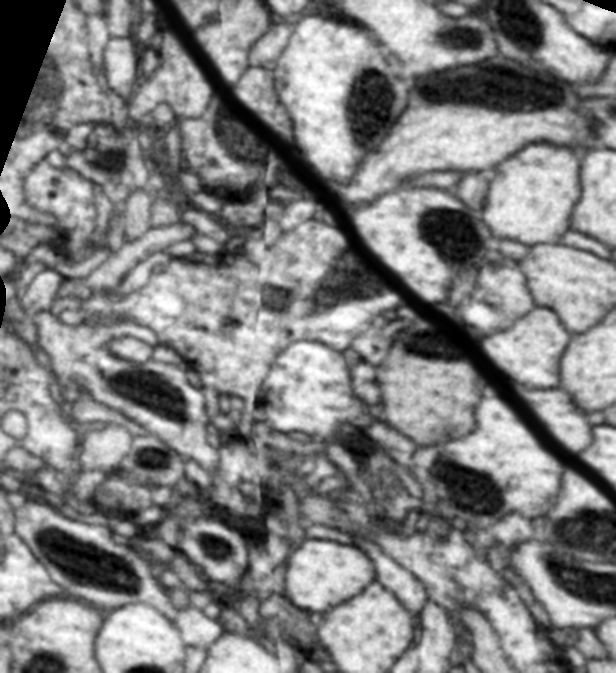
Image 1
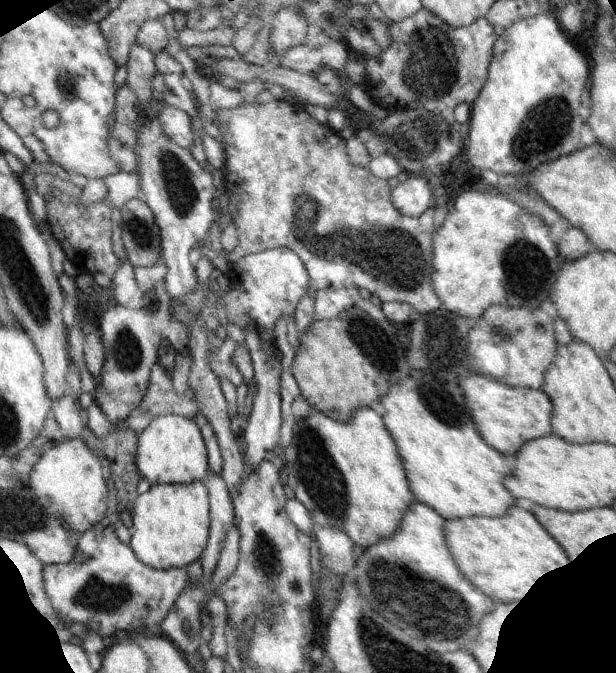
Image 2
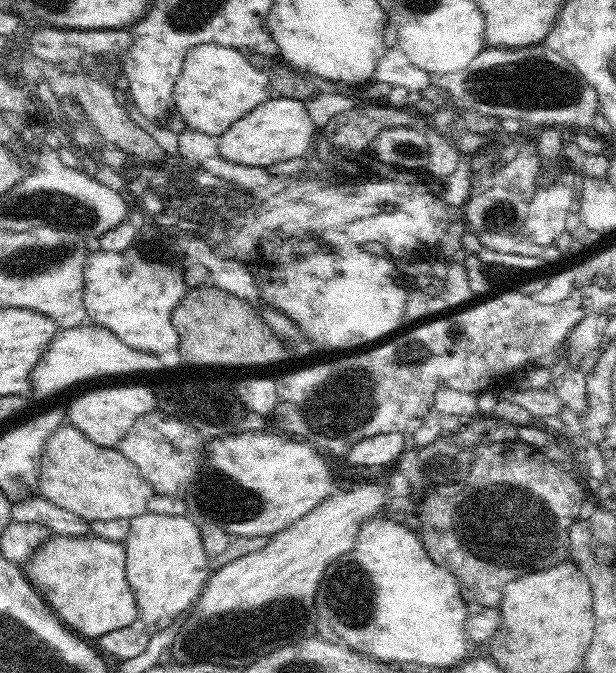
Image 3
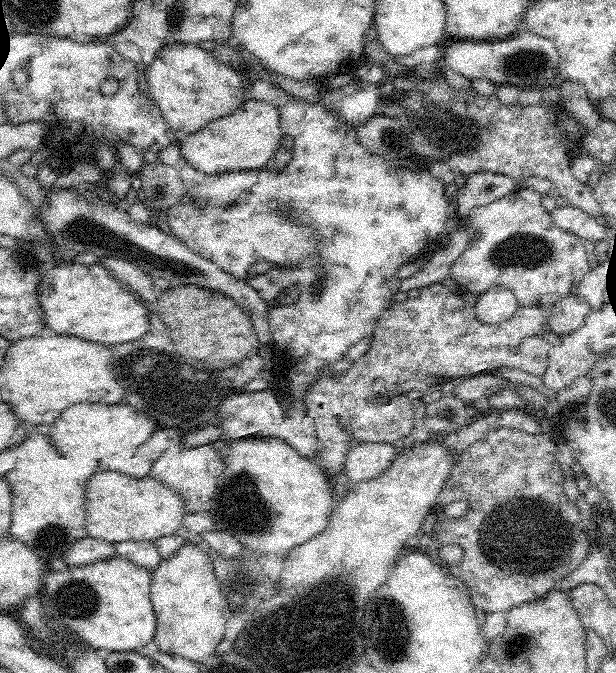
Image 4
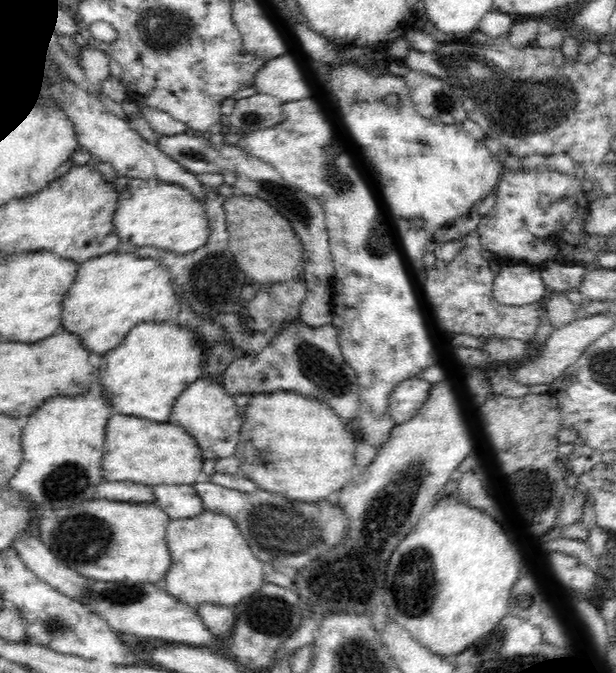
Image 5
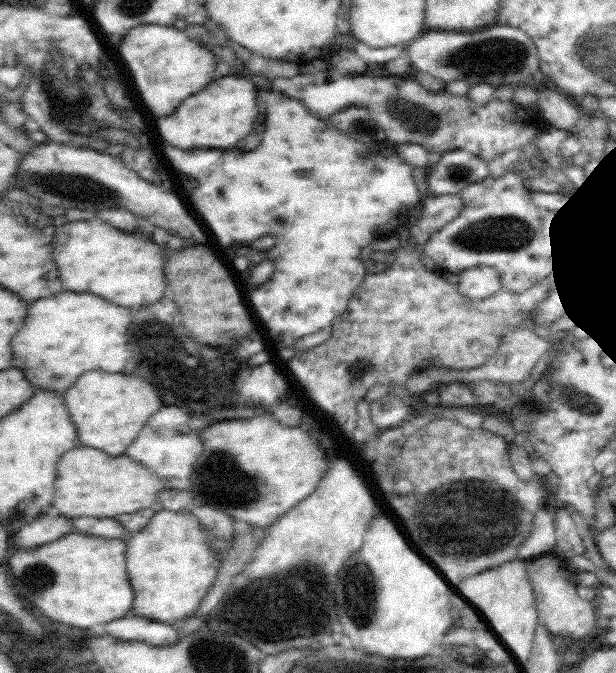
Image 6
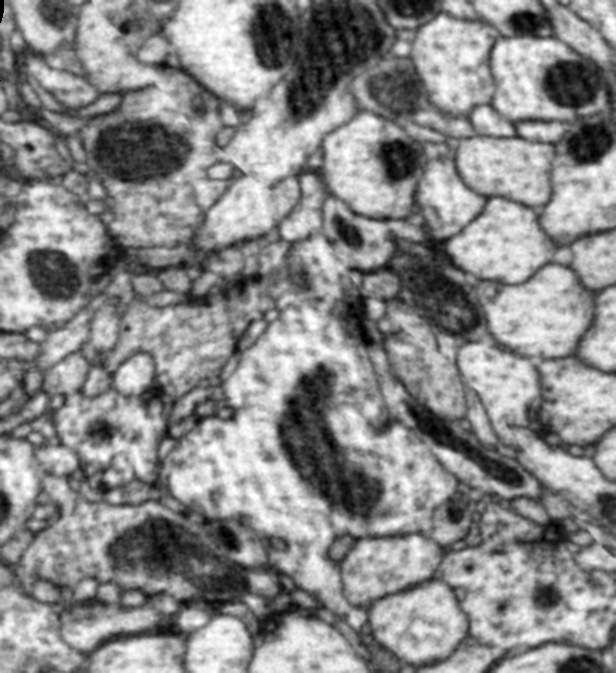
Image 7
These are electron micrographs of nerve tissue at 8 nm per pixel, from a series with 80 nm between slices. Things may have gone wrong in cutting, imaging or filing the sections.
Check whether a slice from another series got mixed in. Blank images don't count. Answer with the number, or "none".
none

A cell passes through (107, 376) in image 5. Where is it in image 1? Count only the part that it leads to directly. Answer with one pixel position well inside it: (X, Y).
(531, 350)

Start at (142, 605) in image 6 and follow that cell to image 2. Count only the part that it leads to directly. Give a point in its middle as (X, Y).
(606, 298)

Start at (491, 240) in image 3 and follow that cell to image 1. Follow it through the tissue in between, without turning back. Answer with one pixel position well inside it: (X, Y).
(87, 410)

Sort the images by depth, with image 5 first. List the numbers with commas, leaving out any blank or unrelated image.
5, 7, 4, 6, 3, 1, 2

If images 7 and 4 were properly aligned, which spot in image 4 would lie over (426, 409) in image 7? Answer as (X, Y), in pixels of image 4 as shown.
(208, 292)

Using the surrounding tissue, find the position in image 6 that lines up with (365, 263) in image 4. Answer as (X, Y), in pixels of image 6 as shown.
(337, 236)

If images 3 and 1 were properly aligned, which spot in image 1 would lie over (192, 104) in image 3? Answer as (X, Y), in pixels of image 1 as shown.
(398, 625)

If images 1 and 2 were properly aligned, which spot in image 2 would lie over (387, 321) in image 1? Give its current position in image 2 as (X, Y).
(360, 300)

